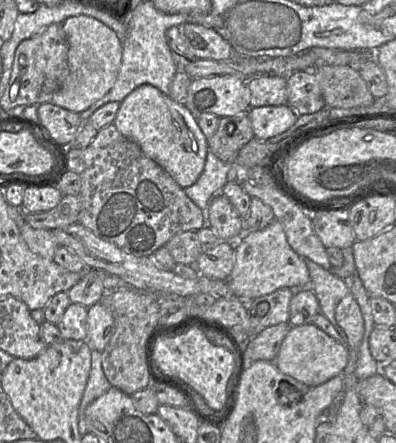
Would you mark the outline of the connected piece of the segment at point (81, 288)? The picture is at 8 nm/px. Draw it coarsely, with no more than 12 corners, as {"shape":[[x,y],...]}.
{"shape":[[86,270],[68,291],[70,301],[87,308],[101,302],[109,274]]}

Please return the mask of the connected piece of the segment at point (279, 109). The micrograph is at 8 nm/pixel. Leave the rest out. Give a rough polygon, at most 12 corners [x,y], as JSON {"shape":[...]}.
{"shape":[[288,104],[249,108],[254,138],[282,134],[299,114]]}

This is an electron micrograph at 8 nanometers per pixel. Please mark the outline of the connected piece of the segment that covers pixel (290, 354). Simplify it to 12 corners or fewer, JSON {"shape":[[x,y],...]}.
{"shape":[[313,324],[292,326],[274,363],[317,387],[343,374],[348,349]]}

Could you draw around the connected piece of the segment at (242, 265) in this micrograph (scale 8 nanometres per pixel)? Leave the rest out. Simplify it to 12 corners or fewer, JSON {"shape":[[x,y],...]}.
{"shape":[[274,219],[235,249],[226,280],[243,301],[309,288],[306,261]]}

